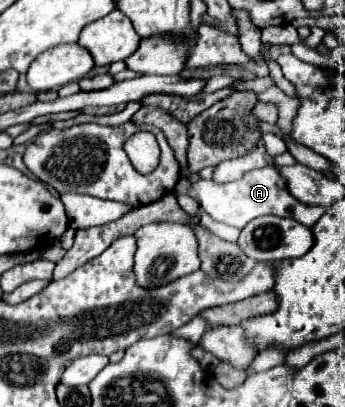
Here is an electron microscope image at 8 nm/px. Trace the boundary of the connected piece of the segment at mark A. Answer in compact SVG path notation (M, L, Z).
M275 164L263 166L259 170L251 170L241 180L229 182L227 186L215 186L215 182L211 182L211 180L197 180L195 184L189 184L187 178L181 178L179 184L175 186L175 190L177 190L177 194L189 194L191 198L199 200L201 208L213 220L235 226L239 230L245 228L253 218L267 216L267 214L289 216L289 218L295 218L297 222L311 228L321 218L321 214L325 212L325 208L321 208L321 206L307 206L307 204L301 204L295 196L291 196L291 192L287 190L287 182L279 174Z

